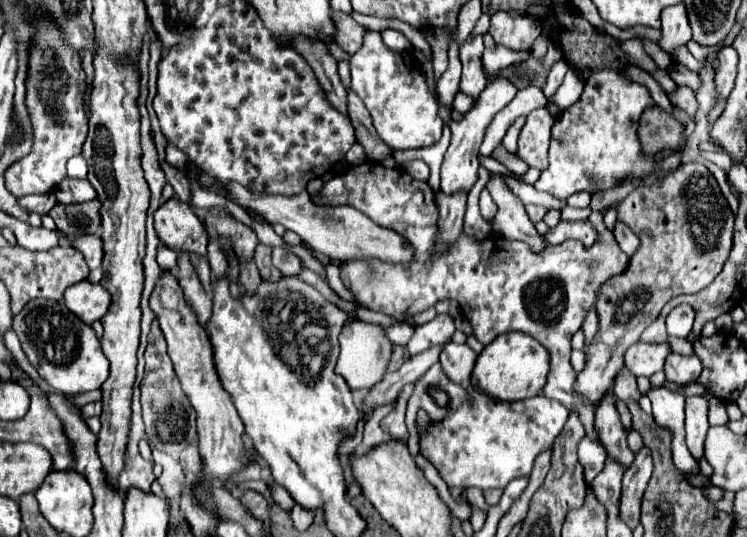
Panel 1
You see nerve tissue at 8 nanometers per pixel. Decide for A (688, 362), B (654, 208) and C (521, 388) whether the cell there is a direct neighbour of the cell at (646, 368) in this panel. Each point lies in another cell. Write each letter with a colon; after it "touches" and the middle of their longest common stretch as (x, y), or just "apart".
A: touches (665, 360)
B: touches (627, 349)
C: apart

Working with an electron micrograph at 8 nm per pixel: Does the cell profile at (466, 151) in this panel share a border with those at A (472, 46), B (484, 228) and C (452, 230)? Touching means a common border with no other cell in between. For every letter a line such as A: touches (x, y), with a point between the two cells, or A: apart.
A: touches (482, 91)
B: touches (475, 180)
C: touches (453, 192)

